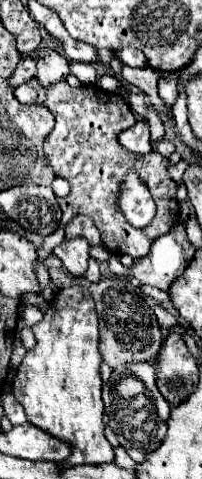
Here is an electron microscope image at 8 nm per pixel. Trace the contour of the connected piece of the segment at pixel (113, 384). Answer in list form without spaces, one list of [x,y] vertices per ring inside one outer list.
[[[123,363],[113,369],[109,381],[103,383],[103,401],[105,415],[109,417],[109,425],[115,431],[121,447],[139,447],[145,449],[145,453],[151,453],[151,449],[159,447],[159,441],[167,431],[171,405],[157,389],[155,369],[151,363]]]

